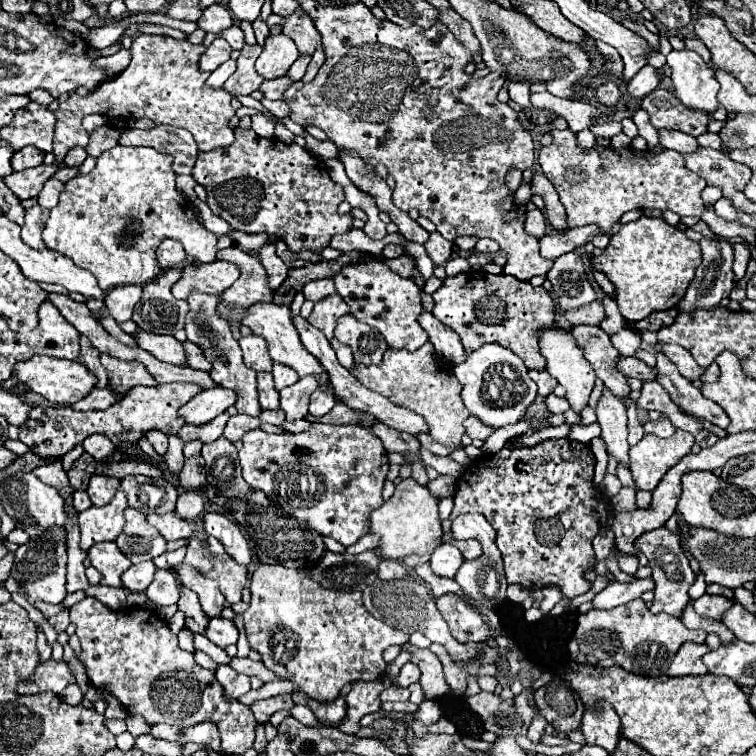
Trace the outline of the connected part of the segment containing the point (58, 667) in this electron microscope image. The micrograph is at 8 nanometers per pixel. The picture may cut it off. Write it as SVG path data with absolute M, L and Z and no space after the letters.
M47 659L37 665L35 673L27 681L19 681L17 685L17 695L37 695L41 691L51 691L59 695L69 683L75 683L75 675L69 669L67 661L53 661Z

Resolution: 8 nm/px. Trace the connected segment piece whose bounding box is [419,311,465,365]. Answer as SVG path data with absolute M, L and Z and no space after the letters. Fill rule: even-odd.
M423 311L419 315L419 325L429 335L429 341L433 343L435 353L439 355L439 359L443 359L447 365L459 365L465 359L465 349L461 345L459 335L455 335L449 327L445 327L431 313Z

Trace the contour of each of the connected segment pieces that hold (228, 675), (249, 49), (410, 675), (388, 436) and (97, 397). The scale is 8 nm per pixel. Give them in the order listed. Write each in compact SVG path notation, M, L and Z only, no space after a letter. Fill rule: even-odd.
M219 665L217 671L215 671L215 675L217 675L217 681L221 683L223 693L225 693L227 699L239 699L243 693L247 693L247 691L251 689L249 677L237 673L237 671L231 669L229 665L227 665L227 667Z
M245 45L241 49L241 55L237 59L237 71L225 81L223 89L231 93L233 97L237 95L251 95L253 91L259 89L263 79L255 71L255 61L261 55L263 47L261 45Z
M407 663L407 665L399 671L399 675L395 677L393 685L397 685L397 687L409 687L411 683L417 683L417 681L419 681L419 669L417 669L413 663Z
M373 421L371 429L369 429L377 439L381 439L385 451L389 453L403 453L407 457L407 463L415 463L421 461L419 459L419 441L403 431L395 431L379 421Z
M97 387L97 389L93 391L93 395L81 399L81 401L75 403L73 407L75 407L75 409L107 409L107 407L111 407L111 405L115 403L115 399L117 399L117 395L115 395L109 387L105 387L105 389L99 389L99 387Z

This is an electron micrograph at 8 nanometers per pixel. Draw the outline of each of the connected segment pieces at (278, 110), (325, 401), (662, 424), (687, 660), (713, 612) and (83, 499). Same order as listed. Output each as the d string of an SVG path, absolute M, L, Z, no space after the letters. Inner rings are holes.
M263 98L260 100L260 102L267 110L269 110L275 117L279 119L289 117L290 115L290 109L283 100L272 101L272 100Z
M323 385L319 389L313 391L311 395L311 403L309 403L309 413L315 417L323 417L325 413L329 413L335 407L335 395L331 385Z
M667 417L663 421L647 421L643 429L647 435L659 435L659 437L669 437L675 433L675 427Z
M683 643L683 647L677 651L675 659L671 661L667 675L669 677L683 677L683 675L705 675L707 667L701 661L701 655L705 655L709 647L697 645L697 643Z
M703 595L697 601L693 601L693 607L699 615L703 617L711 617L711 619L721 619L721 615L733 605L733 601L719 597L719 595Z
M75 491L75 493L73 493L73 505L75 505L77 511L85 511L85 509L89 509L93 503L91 503L91 499L89 499L89 495L87 495L85 491Z

